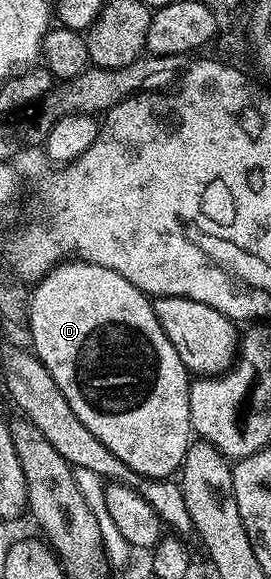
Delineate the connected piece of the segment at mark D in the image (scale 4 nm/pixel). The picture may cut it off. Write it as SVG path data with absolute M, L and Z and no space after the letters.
M79 259L69 260L67 263L57 264L47 270L35 282L36 290L31 290L28 303L28 319L26 329L32 332L32 345L35 357L45 365L53 377L54 382L61 388L62 395L66 397L67 403L74 411L74 415L81 420L102 444L105 445L115 456L136 473L149 478L171 478L183 466L184 456L188 450L190 442L193 440L192 421L190 419L190 374L182 363L178 351L174 351L174 343L166 335L158 315L154 315L154 307L149 294L143 293L134 283L130 283L122 275L110 271L106 267L90 265L86 261Z

